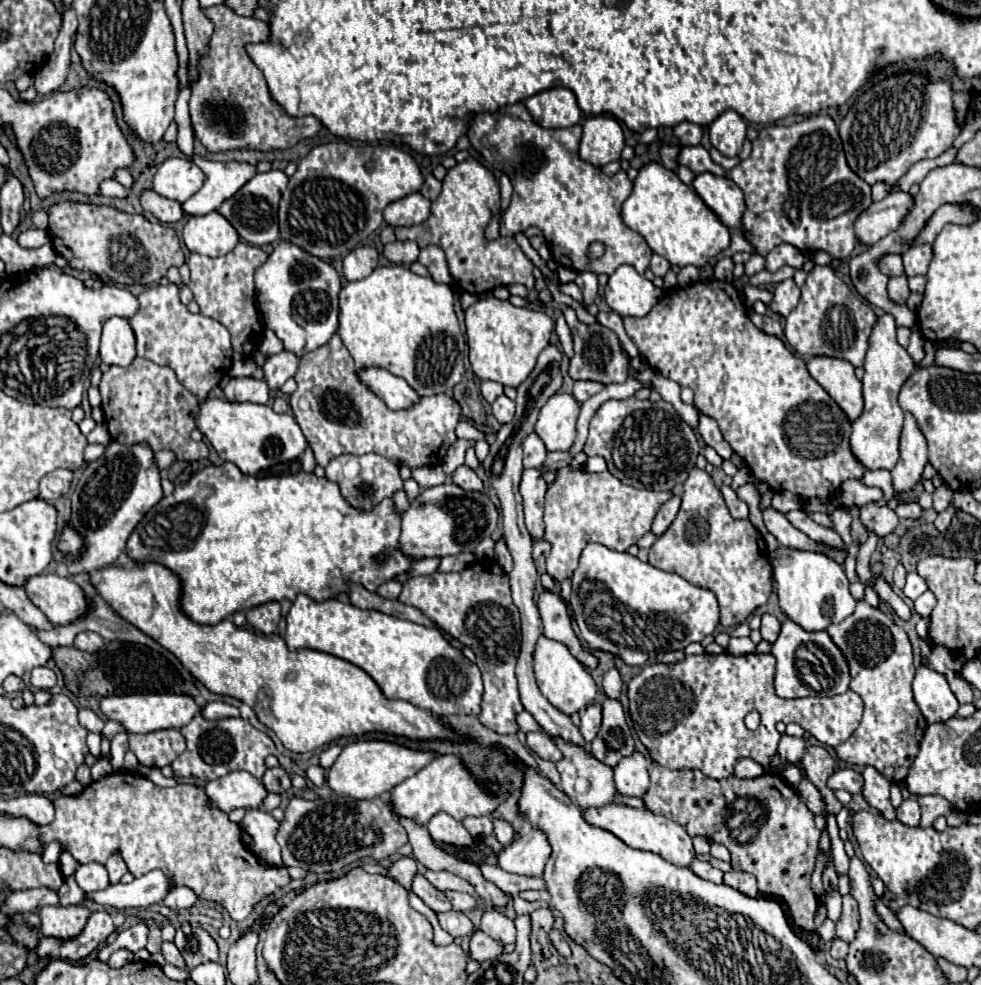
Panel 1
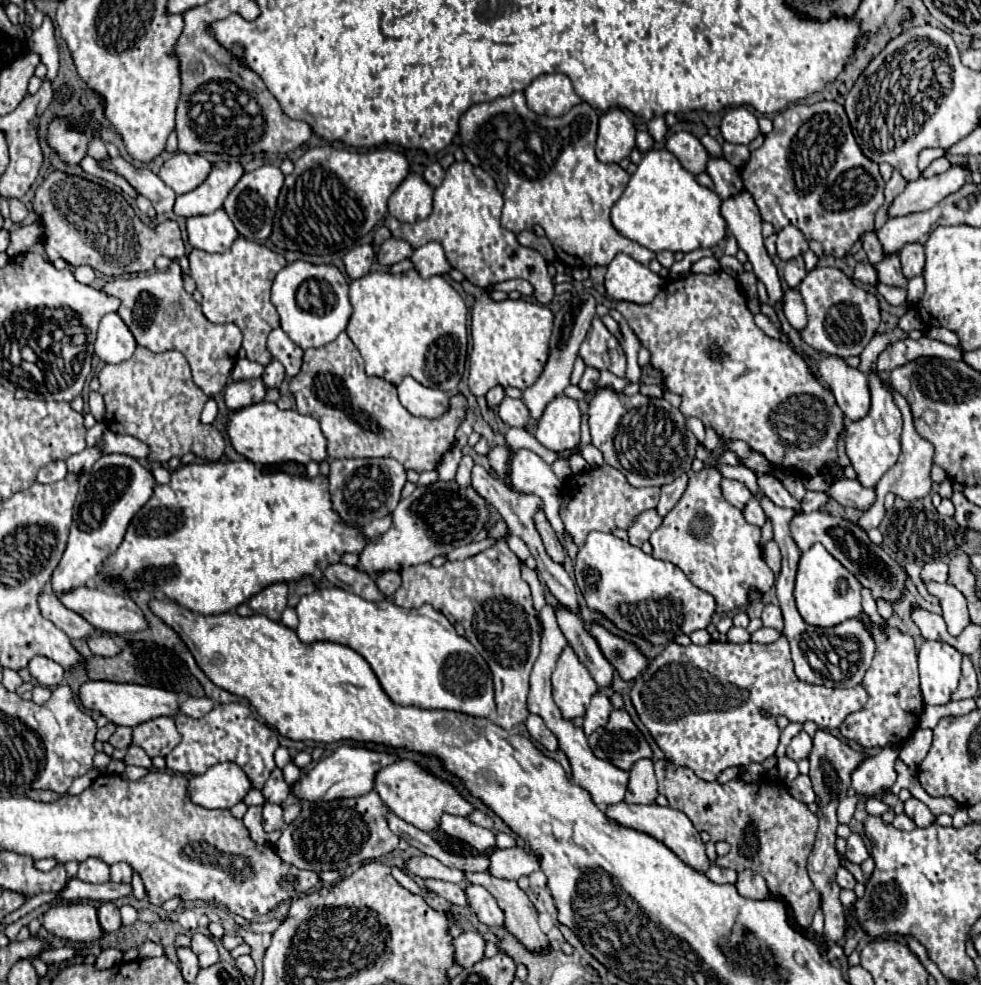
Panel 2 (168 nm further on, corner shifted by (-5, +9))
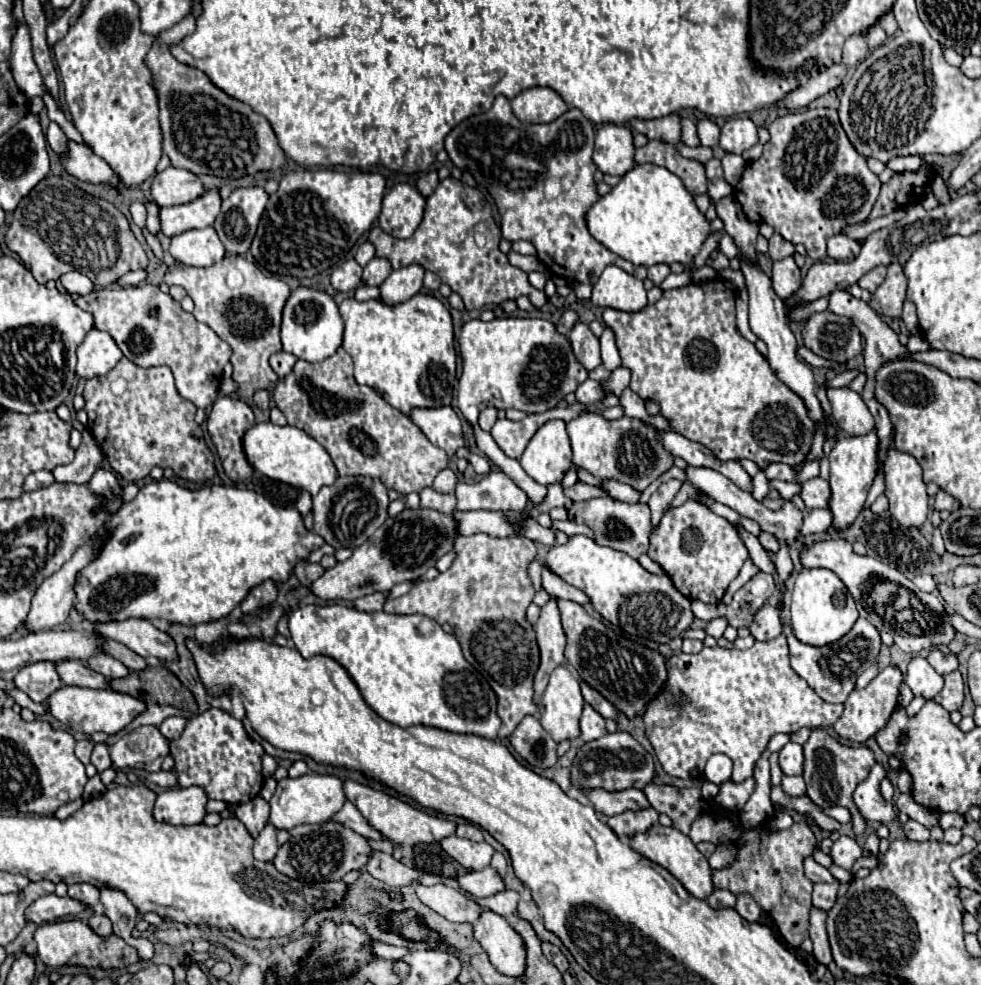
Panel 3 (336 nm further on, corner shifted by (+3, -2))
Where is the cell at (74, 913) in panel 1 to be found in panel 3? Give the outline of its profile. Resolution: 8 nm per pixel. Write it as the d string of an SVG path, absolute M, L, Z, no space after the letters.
M79 919L39 925L35 931L35 943L37 943L37 953L39 953L41 961L49 967L85 965L85 967L121 969L121 967L127 967L127 965L139 961L137 951L133 947L129 947L127 943L123 943L123 939L119 939L117 935L99 937L97 933L93 933L93 929L87 923L83 923Z

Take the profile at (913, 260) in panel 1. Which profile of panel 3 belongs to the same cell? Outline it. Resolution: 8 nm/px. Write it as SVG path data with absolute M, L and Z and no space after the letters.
M891 263L885 281L879 285L879 289L873 293L869 305L873 311L887 315L887 317L899 317L901 307L907 293L907 277L903 273L901 263Z

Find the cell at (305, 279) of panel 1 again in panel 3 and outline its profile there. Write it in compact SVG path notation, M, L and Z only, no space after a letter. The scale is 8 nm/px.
M297 287L291 291L281 321L281 343L283 351L295 355L303 361L323 361L333 355L343 339L343 319L337 309L337 303L325 291L317 291L313 287Z

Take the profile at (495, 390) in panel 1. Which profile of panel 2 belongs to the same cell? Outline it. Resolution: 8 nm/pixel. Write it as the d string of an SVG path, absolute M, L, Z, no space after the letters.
M495 386L495 388L491 388L489 392L487 392L487 406L489 406L489 410L495 410L499 404L501 404L501 400L505 398L505 392L503 392L503 388L501 386Z

